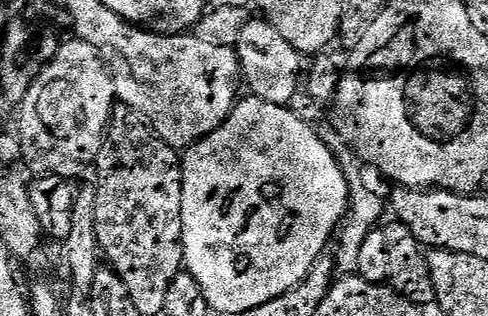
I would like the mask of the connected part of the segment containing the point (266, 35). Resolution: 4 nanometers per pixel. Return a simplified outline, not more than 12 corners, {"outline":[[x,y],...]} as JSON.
{"outline":[[248,18],[233,50],[254,98],[282,107],[305,59],[271,23]]}

